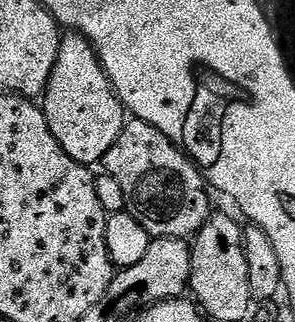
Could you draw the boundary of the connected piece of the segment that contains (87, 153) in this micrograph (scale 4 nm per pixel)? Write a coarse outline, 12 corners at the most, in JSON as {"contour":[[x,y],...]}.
{"contour":[[62,36],[41,106],[78,163],[102,164],[124,105],[91,42]]}

